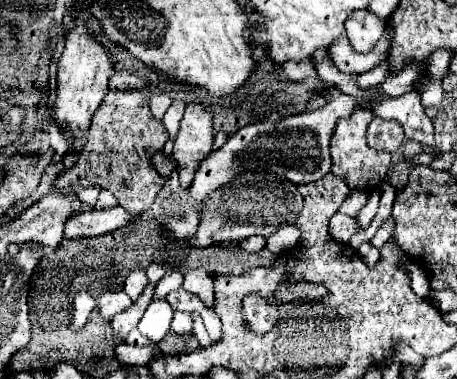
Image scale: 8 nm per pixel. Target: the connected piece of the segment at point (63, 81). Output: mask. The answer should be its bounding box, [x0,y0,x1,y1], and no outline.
[52,19,112,153]

